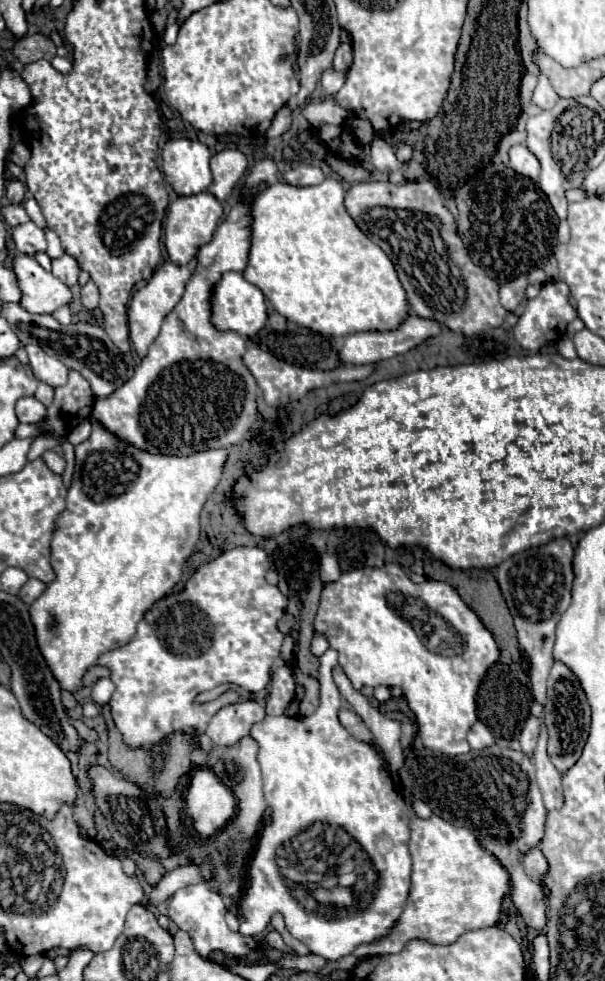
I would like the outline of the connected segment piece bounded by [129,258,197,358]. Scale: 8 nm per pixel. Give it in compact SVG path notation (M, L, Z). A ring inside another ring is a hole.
M193 258L189 264L185 266L177 266L173 262L165 262L153 276L151 280L141 286L135 294L133 294L133 302L129 306L129 336L131 336L131 342L133 346L137 346L137 354L143 358L143 354L147 354L147 348L151 346L151 342L157 338L159 330L161 330L161 322L163 318L173 310L173 306L181 300L183 296L183 290L185 290L185 284L189 280L189 276L193 274L195 270L195 264L197 260Z

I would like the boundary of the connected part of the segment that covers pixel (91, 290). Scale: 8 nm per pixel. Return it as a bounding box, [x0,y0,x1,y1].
[81,280,99,310]

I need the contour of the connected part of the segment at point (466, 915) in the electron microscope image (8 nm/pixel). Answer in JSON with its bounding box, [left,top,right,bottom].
[353,814,509,958]

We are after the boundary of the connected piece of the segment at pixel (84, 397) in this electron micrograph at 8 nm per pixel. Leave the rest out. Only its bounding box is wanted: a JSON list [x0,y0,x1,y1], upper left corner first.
[39,370,95,438]

